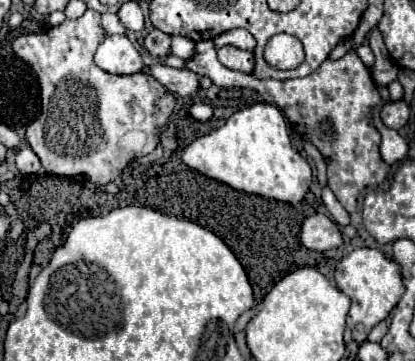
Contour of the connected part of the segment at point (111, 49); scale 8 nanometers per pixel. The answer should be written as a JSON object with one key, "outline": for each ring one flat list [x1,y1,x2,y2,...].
{"outline":[[125,35,105,37,97,47,95,65,111,75,133,75,143,69,139,51]]}

